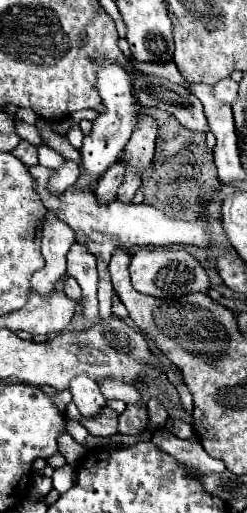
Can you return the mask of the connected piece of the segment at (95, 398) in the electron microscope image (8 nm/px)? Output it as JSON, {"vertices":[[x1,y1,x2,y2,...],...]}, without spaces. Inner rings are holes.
{"vertices":[[87,374,75,376,69,384,69,392,73,394,73,402,83,416,95,416,101,408,105,408,105,398,99,392,97,382,91,380]]}

